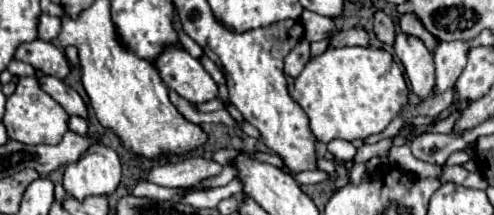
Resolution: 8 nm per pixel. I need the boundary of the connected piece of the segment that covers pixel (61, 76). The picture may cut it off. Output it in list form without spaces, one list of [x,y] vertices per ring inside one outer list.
[[[42,40],[26,42],[16,50],[16,60],[32,64],[34,68],[40,68],[42,72],[58,80],[66,80],[66,76],[70,74],[70,62],[66,54],[52,42],[42,42]]]

